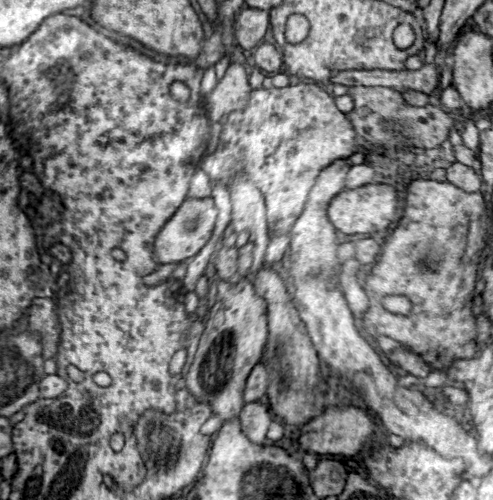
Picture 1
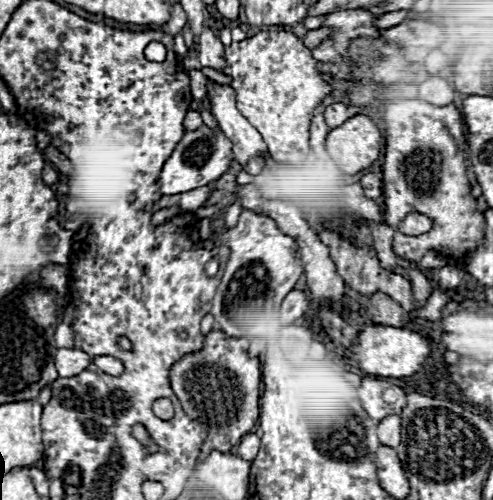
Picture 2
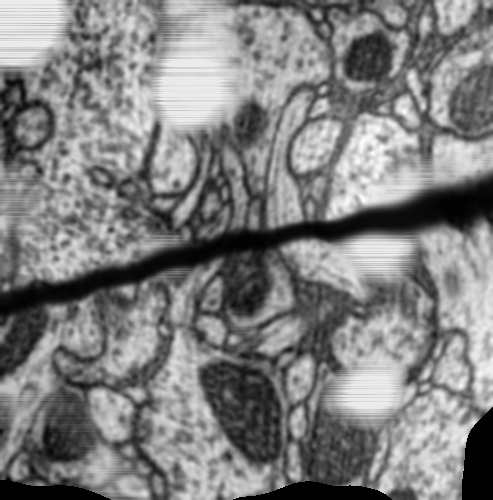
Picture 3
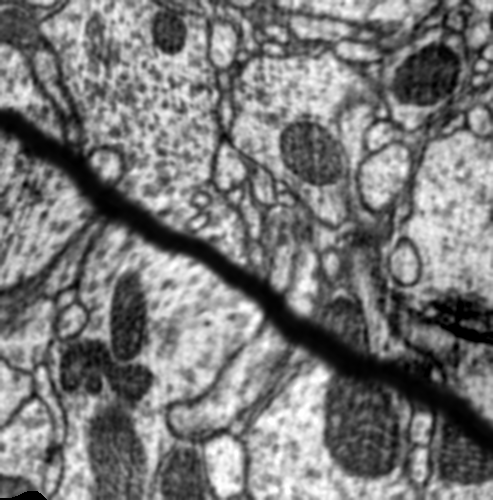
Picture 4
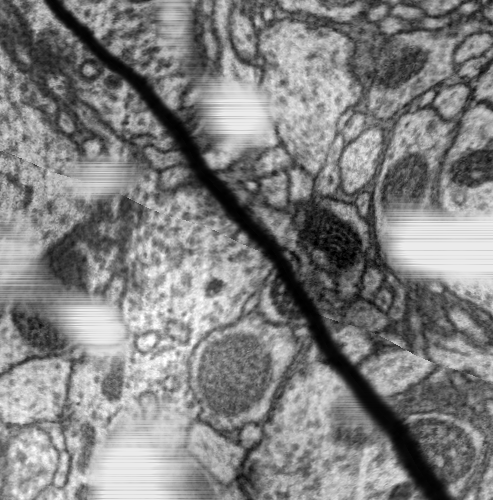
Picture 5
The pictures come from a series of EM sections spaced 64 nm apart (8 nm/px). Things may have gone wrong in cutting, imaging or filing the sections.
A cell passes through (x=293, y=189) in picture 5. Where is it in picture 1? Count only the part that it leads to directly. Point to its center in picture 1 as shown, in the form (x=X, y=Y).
(x=279, y=245)

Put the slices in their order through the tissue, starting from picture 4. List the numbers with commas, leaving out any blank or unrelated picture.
4, 3, 1, 2, 5

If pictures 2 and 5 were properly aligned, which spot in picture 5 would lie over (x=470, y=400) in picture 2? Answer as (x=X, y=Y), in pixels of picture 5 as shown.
(x=461, y=412)

